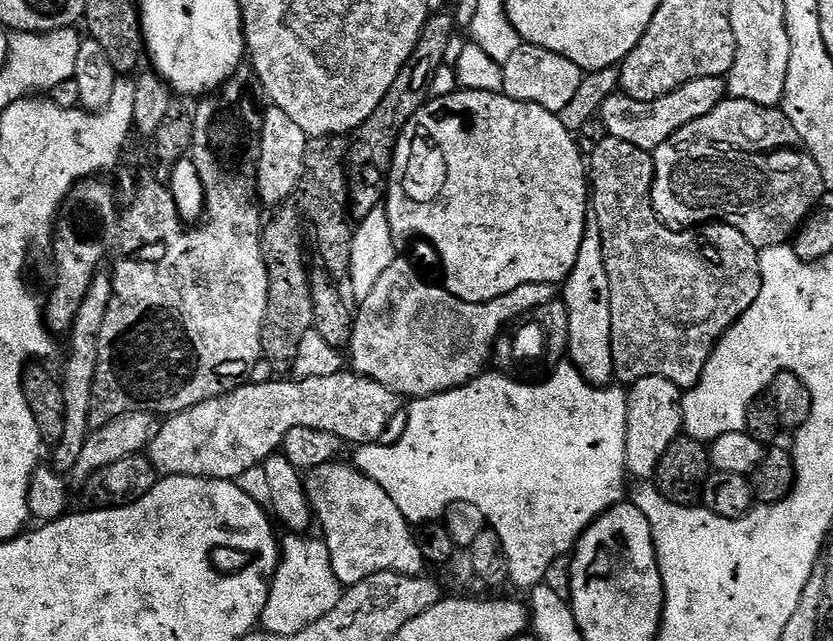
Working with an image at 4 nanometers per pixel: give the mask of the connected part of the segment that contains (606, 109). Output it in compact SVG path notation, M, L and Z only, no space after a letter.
M701 81L686 82L686 86L678 86L670 94L658 98L654 102L638 102L634 98L623 94L612 95L605 100L605 104L598 109L598 116L604 123L604 132L614 138L622 138L622 142L634 142L644 152L652 152L666 138L670 138L682 126L694 122L702 111L700 105Z

